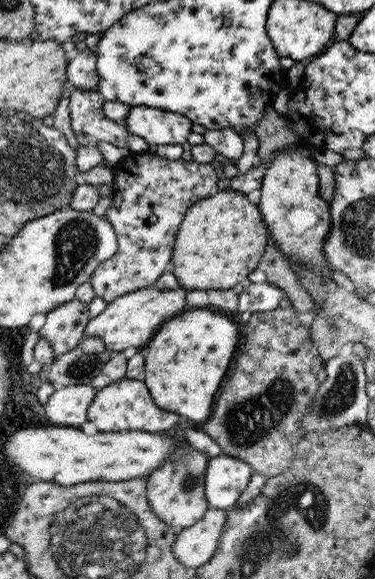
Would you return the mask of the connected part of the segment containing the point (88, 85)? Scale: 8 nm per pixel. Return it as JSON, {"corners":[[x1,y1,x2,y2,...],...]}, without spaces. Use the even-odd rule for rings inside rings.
{"corners":[[86,48,78,52,69,64,69,79,74,87,84,91,98,91,100,78,96,72,96,48]]}

